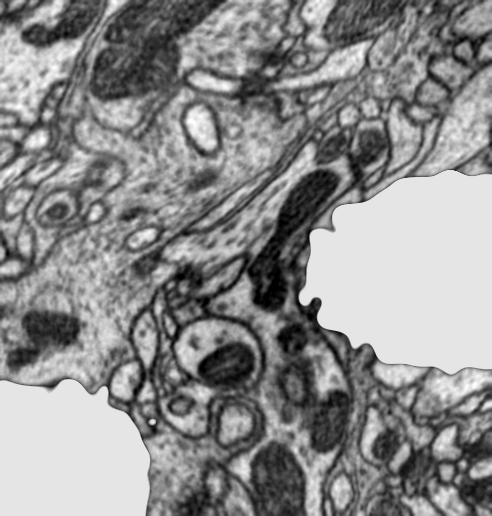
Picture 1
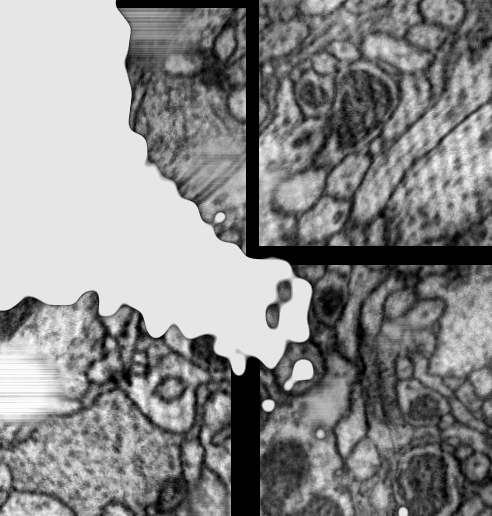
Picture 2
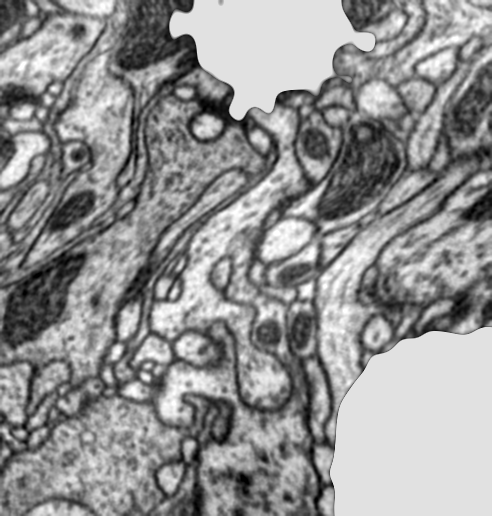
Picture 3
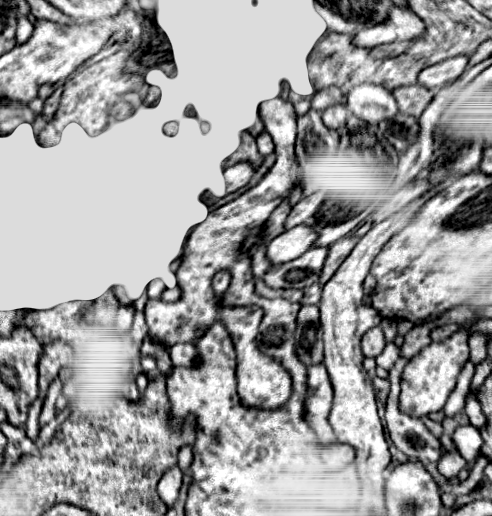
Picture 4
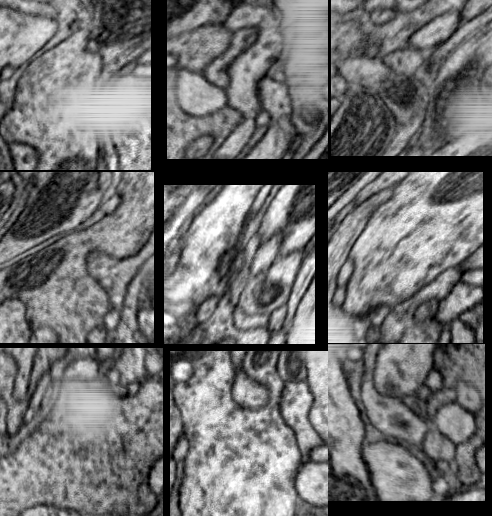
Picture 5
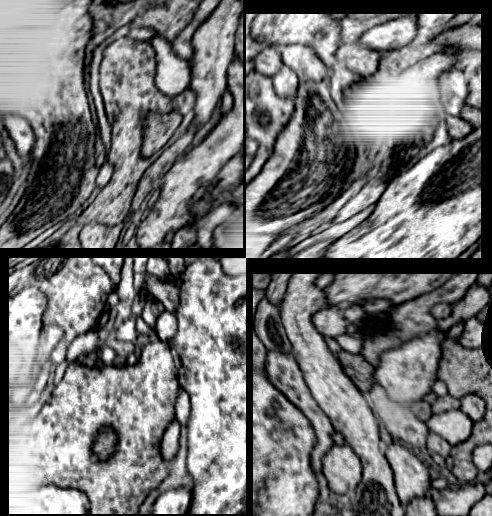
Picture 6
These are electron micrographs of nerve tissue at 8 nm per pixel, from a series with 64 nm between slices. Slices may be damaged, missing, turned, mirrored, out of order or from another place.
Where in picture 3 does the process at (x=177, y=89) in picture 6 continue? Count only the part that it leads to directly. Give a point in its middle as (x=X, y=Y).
(x=206, y=127)

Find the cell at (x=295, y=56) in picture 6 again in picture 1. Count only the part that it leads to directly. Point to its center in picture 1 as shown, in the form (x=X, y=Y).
(x=422, y=115)

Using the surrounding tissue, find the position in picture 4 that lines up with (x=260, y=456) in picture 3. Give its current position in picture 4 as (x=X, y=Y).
(x=262, y=460)

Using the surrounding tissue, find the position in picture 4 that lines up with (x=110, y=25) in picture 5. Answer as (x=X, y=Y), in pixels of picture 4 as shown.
(x=164, y=45)

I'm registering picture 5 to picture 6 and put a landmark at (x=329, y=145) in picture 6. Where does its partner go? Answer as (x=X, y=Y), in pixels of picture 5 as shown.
(x=366, y=125)

